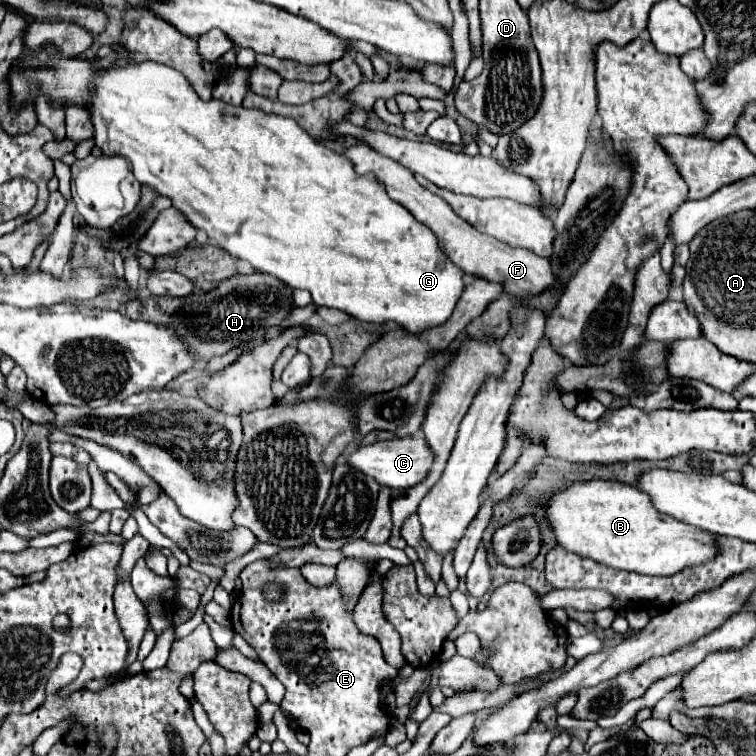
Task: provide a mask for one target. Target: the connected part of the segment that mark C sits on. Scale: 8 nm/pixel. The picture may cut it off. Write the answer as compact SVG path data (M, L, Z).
M424 435L380 441L374 445L358 447L348 455L348 461L354 467L364 471L366 475L372 475L380 485L394 487L394 491L408 491L410 487L416 487L418 483L422 483L430 473L432 459L434 459L434 453L432 453L430 445L426 443Z

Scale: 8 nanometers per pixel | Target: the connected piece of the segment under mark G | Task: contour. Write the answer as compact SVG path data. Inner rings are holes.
M52 45L44 47L38 55L40 61L50 59L54 63L54 67L44 67L44 69L12 69L8 75L8 83L10 83L10 91L12 91L12 105L18 107L22 101L30 99L30 97L38 97L38 95L46 95L46 97L64 97L66 101L84 101L88 105L88 109L92 111L92 121L94 121L94 139L96 145L102 149L104 155L120 155L126 157L128 161L132 161L132 169L134 169L134 177L142 183L142 185L150 185L154 187L160 195L166 195L172 199L172 205L178 207L178 211L184 213L184 217L190 219L190 223L196 229L206 231L208 237L212 237L214 241L218 241L218 245L222 249L226 249L232 257L236 259L244 259L248 261L254 269L268 273L272 277L278 277L280 281L284 281L286 285L290 285L292 289L308 289L312 293L312 301L316 305L326 305L326 307L334 307L340 309L344 313L348 313L354 319L366 321L366 323L386 323L386 321L396 321L402 329L406 329L408 333L422 333L426 329L432 329L440 323L444 323L454 307L456 301L460 299L462 291L464 291L464 271L460 267L456 267L446 253L442 251L436 235L424 225L418 223L412 213L408 209L404 209L400 203L392 201L384 189L384 185L370 173L370 175L358 175L354 171L354 165L348 157L334 153L332 149L324 147L320 141L312 139L292 117L280 117L280 115L268 115L260 109L244 109L244 107L232 107L228 103L220 103L216 99L212 101L200 101L200 97L194 93L194 89L188 85L188 81L184 79L184 75L176 73L172 67L168 65L160 65L154 61L144 61L140 65L130 65L130 63L122 63L122 65L110 65L108 69L98 71L96 65L98 61L90 59L84 61L80 57L74 59L60 59L60 55L56 53L56 49Z

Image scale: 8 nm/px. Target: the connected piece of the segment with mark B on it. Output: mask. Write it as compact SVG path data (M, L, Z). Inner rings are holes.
M594 479L588 483L574 483L568 489L556 493L548 505L548 519L554 527L560 547L578 553L580 557L590 557L598 563L604 563L614 569L634 571L642 575L676 575L688 567L696 567L700 563L708 563L716 557L718 547L712 533L676 521L674 517L660 513L650 497L642 493L638 487L620 483L620 481L602 481Z

